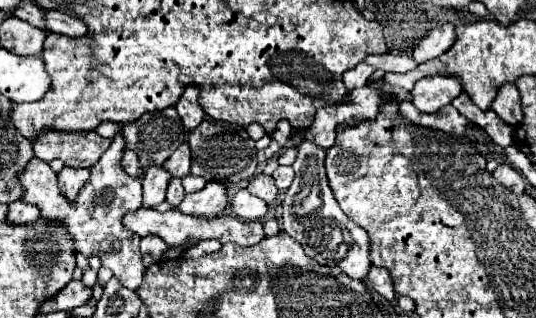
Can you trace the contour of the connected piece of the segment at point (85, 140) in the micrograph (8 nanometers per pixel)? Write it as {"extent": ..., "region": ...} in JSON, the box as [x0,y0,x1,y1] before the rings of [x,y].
{"extent":[33,132,111,168],"region":[[[43,132],[33,142],[33,152],[45,162],[59,158],[65,166],[91,168],[109,144],[111,140],[97,132]]]}

